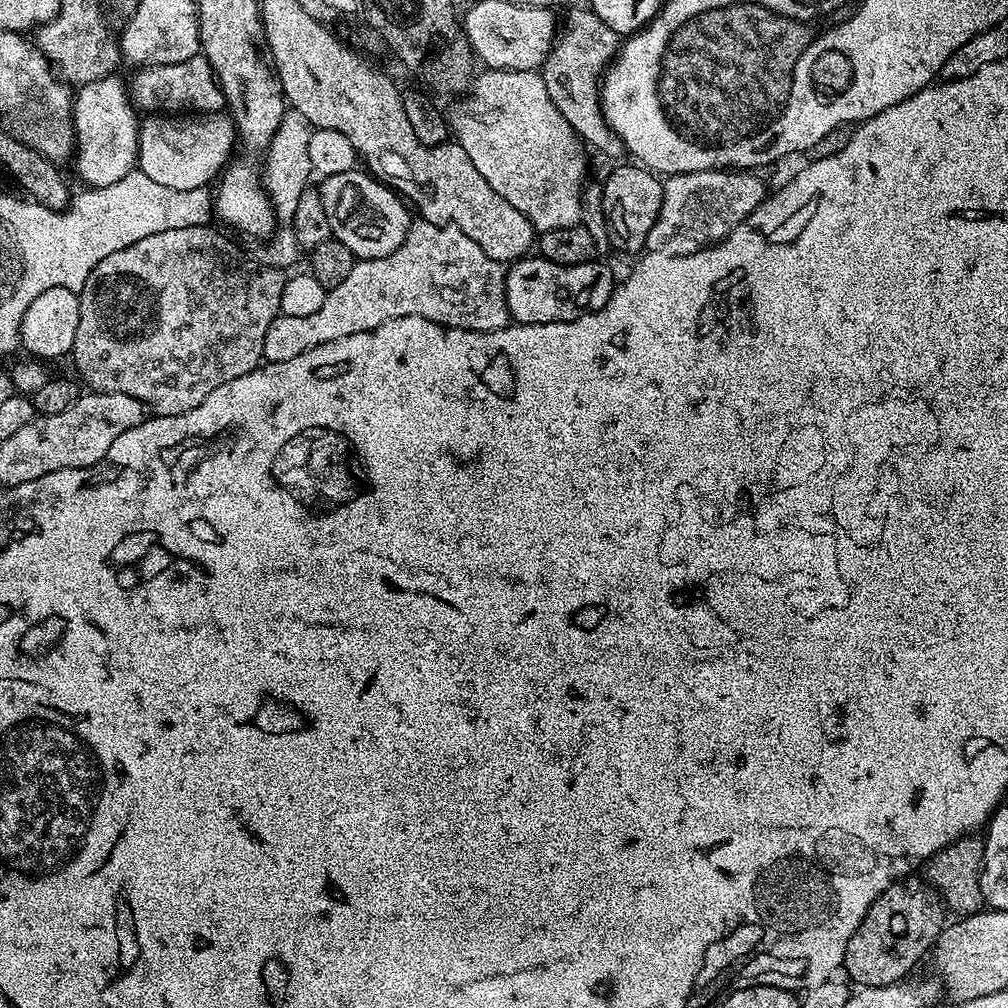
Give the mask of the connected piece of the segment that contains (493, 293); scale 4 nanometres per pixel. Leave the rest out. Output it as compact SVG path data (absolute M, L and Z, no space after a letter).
M423 218L413 219L402 246L398 246L398 250L394 250L394 254L386 254L382 258L374 258L373 260L356 260L353 270L343 279L342 284L334 286L333 289L327 291L326 302L322 302L322 307L315 314L306 314L306 318L290 318L283 314L276 316L274 322L270 322L270 330L266 330L264 360L269 364L290 362L290 358L298 358L298 354L302 354L314 346L322 346L326 342L334 342L338 338L350 338L350 334L372 332L382 322L393 320L394 318L402 318L403 316L421 316L435 324L442 324L446 328L465 328L471 332L493 332L499 328L506 328L510 323L510 317L506 306L505 271L505 265L501 261L490 258L490 254L486 254L486 250L482 250L482 246L478 246L478 242L474 242L474 238L466 238L466 234L462 234L462 230L446 224L435 224Z

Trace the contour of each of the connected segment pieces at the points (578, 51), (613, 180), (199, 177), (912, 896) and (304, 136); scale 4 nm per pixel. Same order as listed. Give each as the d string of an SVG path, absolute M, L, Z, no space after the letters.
M587 6L572 8L562 16L562 31L556 43L552 45L552 51L544 59L542 75L546 84L546 94L550 94L550 102L558 106L562 118L570 122L573 132L580 137L581 141L589 149L597 148L608 156L623 157L626 152L624 142L620 137L615 136L612 127L604 120L604 113L600 111L600 86L606 71L606 62L611 61L621 47L621 37L617 36L614 30L610 30L610 26L606 26L606 22L602 22L602 18L598 18L598 14L594 14L591 8Z
M636 162L620 164L602 180L602 210L608 223L608 243L614 249L639 253L644 248L646 234L662 210L664 186L657 173Z
M223 111L150 114L139 123L137 167L154 182L172 190L205 188L219 177L229 163L237 142L235 124Z
M923 879L896 880L870 906L866 918L854 930L846 946L842 965L853 985L884 987L903 981L908 971L933 951L936 939L945 927L946 909L940 896Z
M291 108L287 109L274 138L271 139L271 145L264 155L261 179L268 189L268 200L276 212L278 228L281 232L294 232L292 224L300 194L309 185L310 174L313 175L314 172L309 154L310 138L313 131L312 124L304 114Z

